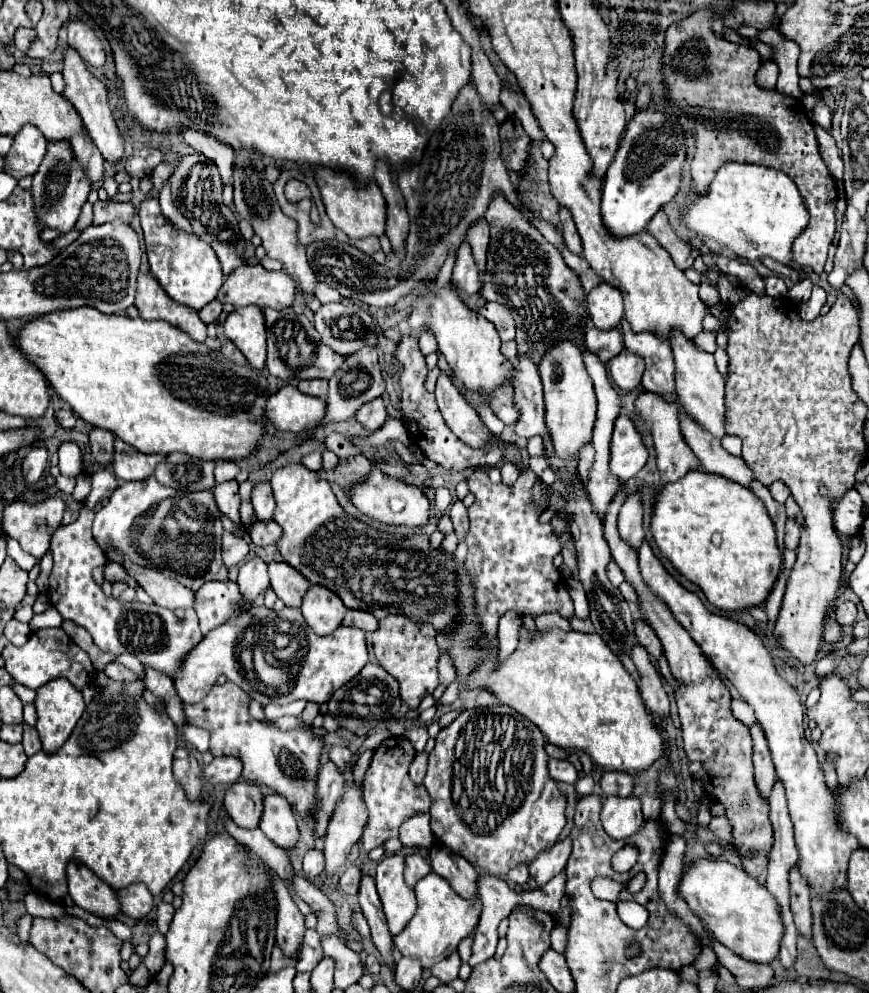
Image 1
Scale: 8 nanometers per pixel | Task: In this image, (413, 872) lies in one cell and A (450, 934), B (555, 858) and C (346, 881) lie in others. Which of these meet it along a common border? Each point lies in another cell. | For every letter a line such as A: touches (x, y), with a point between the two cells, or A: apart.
A: touches (420, 879)
B: apart
C: apart

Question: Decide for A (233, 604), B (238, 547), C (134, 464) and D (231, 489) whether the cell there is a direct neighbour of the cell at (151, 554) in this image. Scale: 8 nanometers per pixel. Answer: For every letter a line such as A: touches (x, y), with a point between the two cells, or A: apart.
A: touches (211, 580)
B: touches (221, 552)
C: touches (138, 480)
D: touches (215, 501)

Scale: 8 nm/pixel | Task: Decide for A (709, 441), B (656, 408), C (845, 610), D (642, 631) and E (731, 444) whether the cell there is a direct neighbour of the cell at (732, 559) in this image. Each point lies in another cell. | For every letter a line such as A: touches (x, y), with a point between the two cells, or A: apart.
A: touches (724, 477)
B: touches (682, 477)
C: apart
D: apart
E: apart

